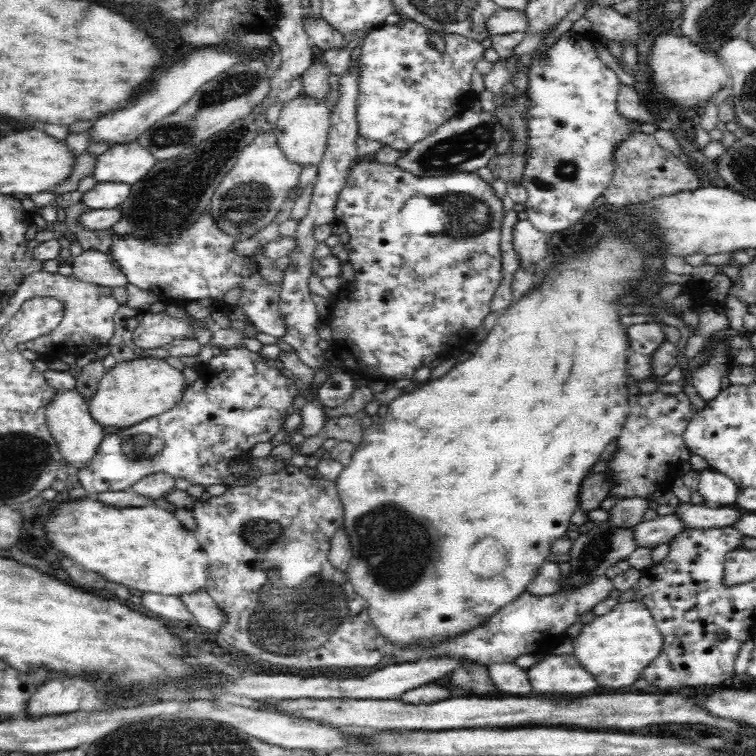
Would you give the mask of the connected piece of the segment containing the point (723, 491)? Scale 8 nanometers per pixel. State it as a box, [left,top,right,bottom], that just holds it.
[697,468,739,508]

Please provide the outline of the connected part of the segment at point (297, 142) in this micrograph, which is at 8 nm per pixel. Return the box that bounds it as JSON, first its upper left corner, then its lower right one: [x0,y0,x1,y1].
[274,90,331,167]

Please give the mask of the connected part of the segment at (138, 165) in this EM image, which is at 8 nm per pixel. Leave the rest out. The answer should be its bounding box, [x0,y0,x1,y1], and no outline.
[93,141,156,184]

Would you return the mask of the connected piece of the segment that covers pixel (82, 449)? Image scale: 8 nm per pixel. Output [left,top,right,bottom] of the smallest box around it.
[47,390,106,472]

